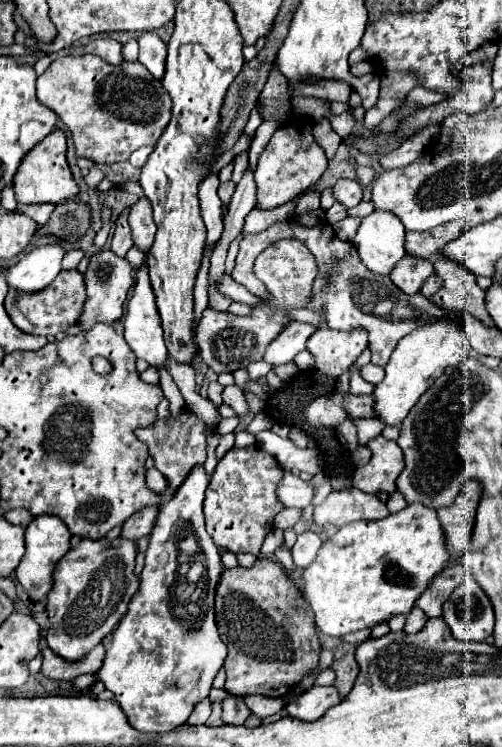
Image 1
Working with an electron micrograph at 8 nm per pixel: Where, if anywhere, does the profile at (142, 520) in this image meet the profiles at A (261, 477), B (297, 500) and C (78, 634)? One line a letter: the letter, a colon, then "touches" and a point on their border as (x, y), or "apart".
A: apart
B: apart
C: touches (127, 538)

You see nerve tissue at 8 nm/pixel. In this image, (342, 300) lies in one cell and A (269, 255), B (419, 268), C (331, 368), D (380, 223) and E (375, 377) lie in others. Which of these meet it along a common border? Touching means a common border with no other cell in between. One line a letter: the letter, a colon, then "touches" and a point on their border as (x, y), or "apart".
A: touches (307, 249)
B: touches (399, 287)
C: touches (348, 329)
D: touches (363, 262)
E: touches (377, 365)

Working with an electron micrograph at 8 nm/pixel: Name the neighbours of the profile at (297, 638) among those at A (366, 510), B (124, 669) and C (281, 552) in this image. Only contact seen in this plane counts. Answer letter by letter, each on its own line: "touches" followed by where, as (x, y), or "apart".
A: apart
B: touches (215, 620)
C: touches (279, 563)

